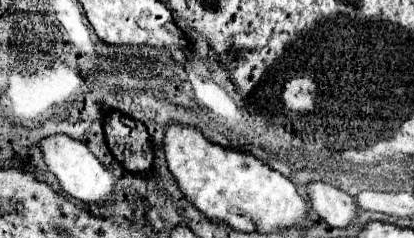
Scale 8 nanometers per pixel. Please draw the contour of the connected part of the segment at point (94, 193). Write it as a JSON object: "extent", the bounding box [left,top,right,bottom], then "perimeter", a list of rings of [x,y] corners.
{"extent":[42,134,116,206],"perimeter":[[[56,134],[50,136],[46,140],[42,140],[42,154],[44,154],[44,162],[48,166],[48,170],[58,178],[62,190],[72,196],[78,198],[90,206],[106,206],[110,204],[110,198],[116,196],[116,180],[114,176],[98,162],[98,158],[88,150],[86,144],[72,140],[64,134]]]}

